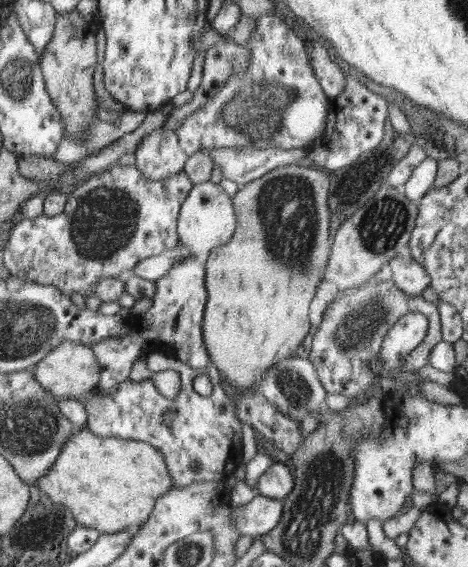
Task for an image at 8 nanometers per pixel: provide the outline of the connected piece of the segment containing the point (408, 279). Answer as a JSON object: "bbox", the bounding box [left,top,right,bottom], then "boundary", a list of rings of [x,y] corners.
{"bbox":[389,252,430,295],"boundary":[[[407,252],[392,258],[389,266],[394,284],[408,295],[422,294],[430,284],[427,270]]]}

